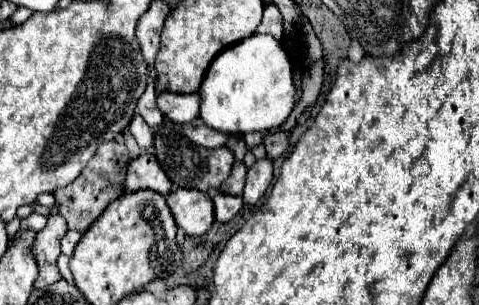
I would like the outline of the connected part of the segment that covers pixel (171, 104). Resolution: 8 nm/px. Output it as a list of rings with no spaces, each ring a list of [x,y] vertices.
[[[160,92],[160,94],[156,94],[156,104],[168,120],[182,124],[182,122],[192,122],[198,118],[200,96],[198,94]]]

